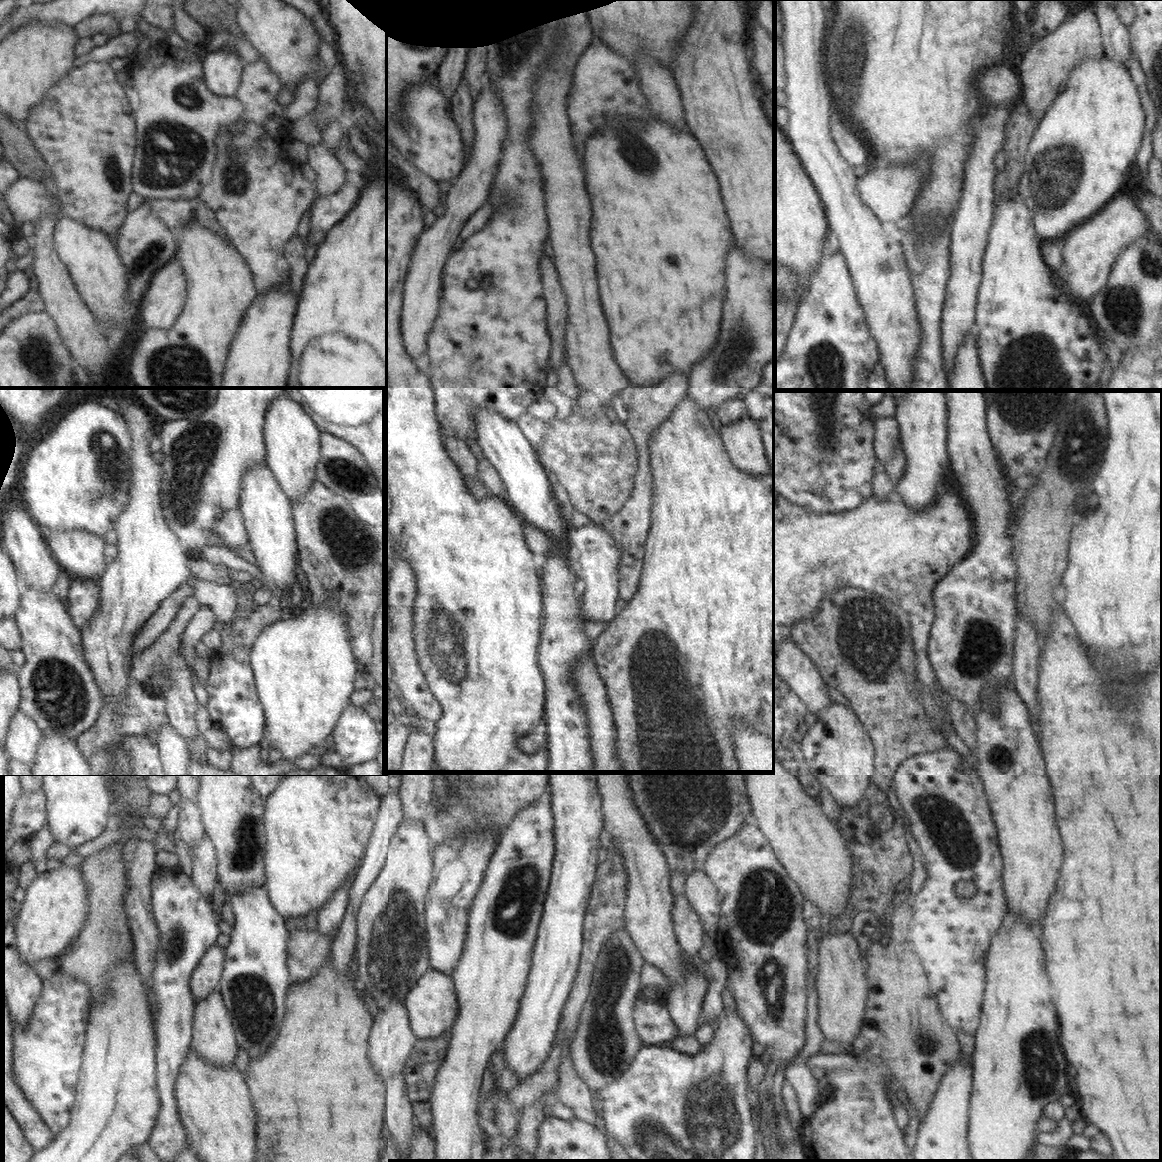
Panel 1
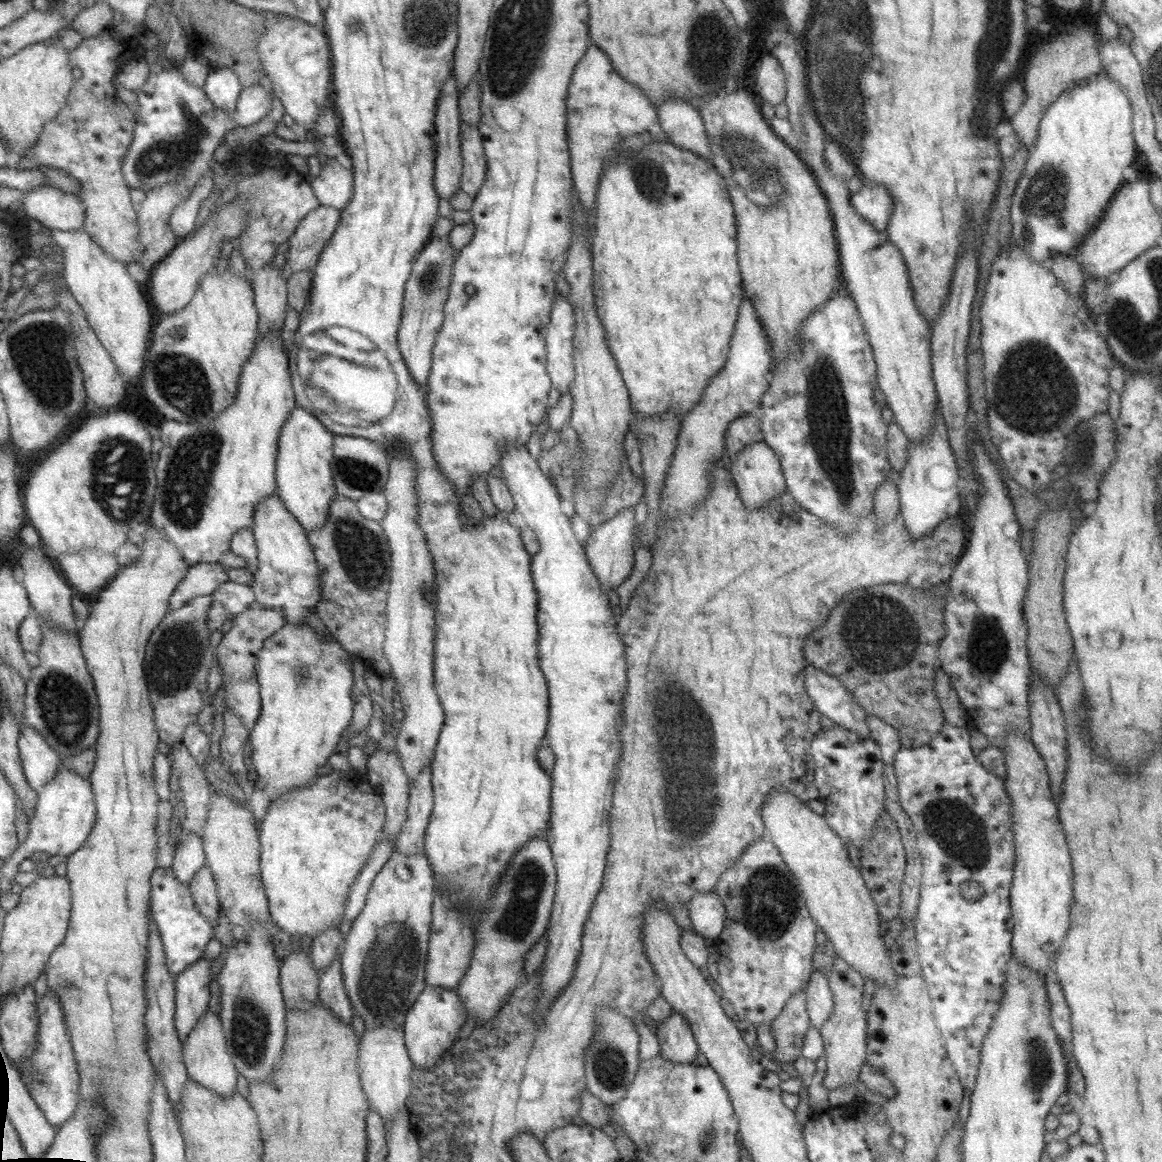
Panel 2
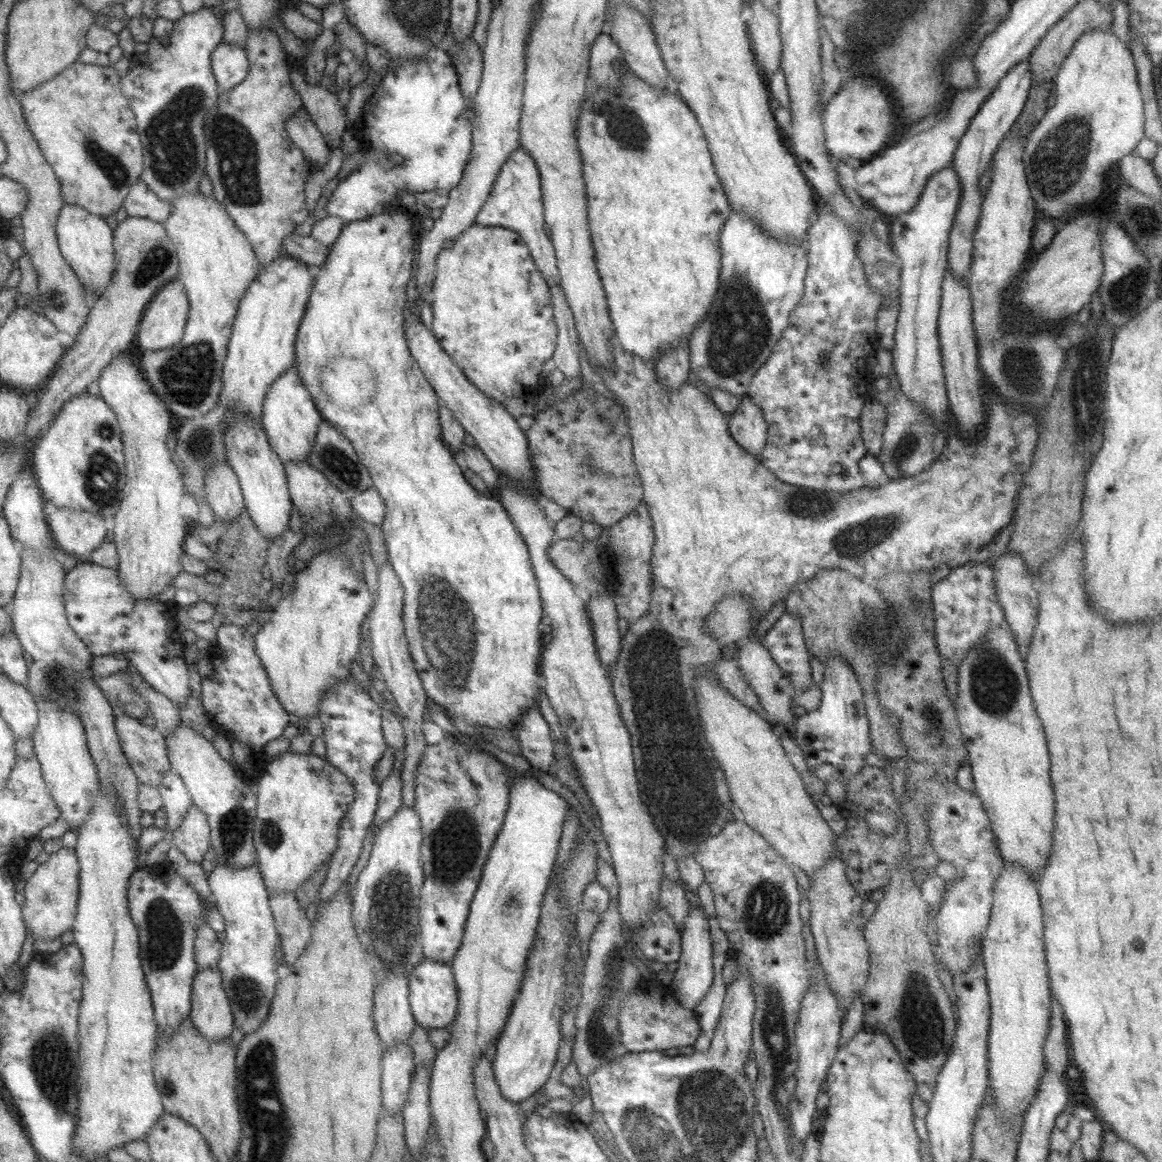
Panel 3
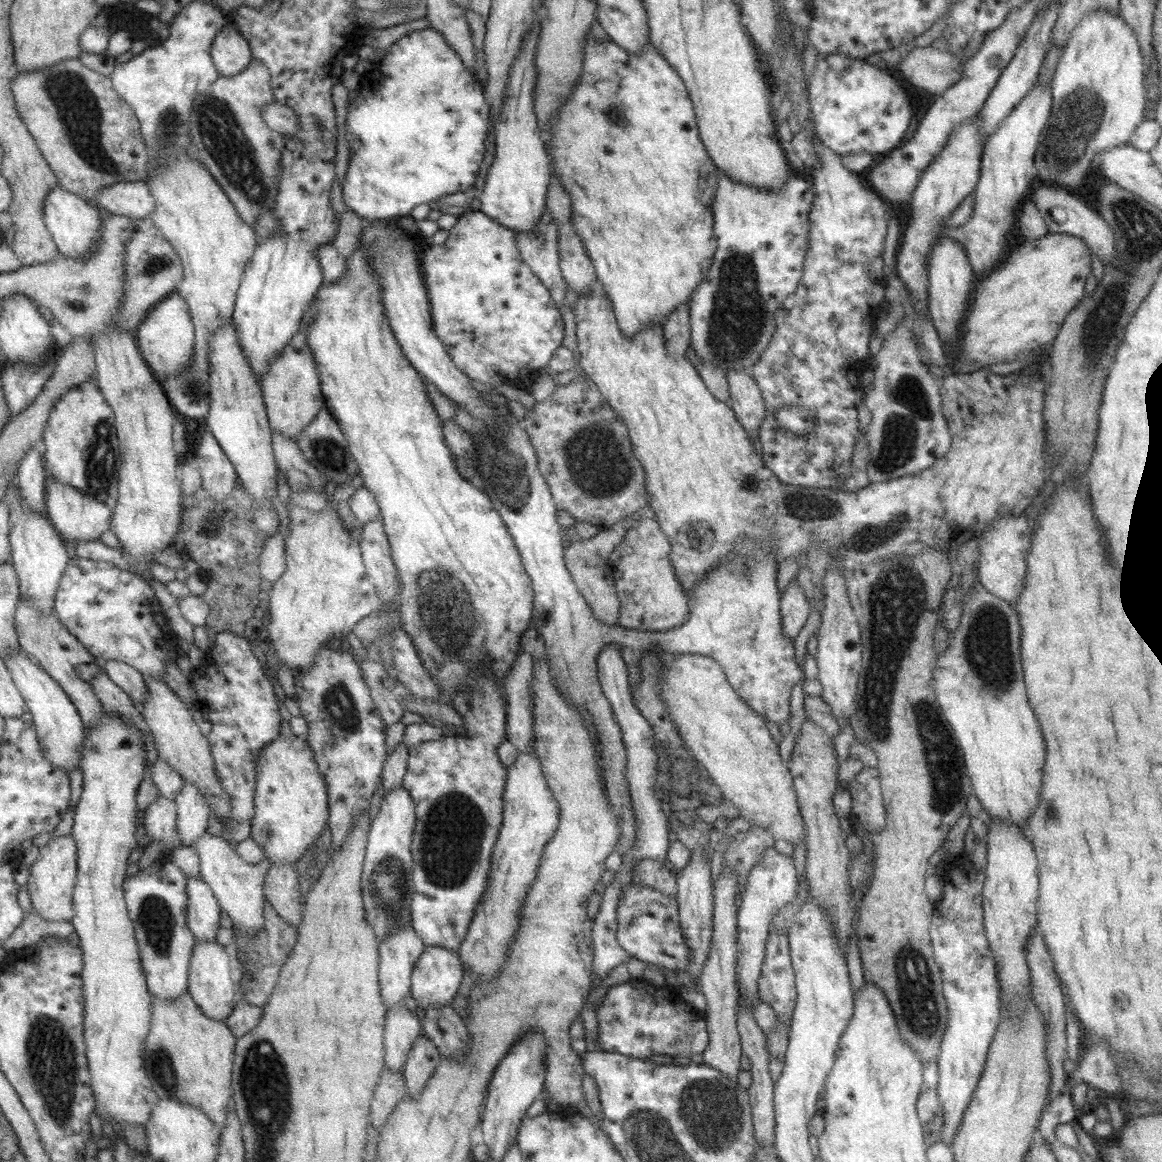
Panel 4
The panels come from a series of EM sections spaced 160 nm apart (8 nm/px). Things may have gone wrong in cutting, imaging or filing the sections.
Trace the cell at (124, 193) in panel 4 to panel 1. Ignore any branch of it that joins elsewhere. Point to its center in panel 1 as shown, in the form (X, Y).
(175, 213)

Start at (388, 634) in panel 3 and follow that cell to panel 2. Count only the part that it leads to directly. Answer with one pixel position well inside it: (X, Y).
(411, 838)

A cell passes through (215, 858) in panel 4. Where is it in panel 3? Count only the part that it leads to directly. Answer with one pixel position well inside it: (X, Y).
(247, 965)

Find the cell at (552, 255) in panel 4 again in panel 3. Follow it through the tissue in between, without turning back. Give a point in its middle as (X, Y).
(566, 358)

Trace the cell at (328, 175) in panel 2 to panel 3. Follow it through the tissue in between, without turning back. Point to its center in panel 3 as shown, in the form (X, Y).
(301, 129)

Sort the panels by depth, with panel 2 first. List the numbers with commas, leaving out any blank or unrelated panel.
2, 1, 3, 4

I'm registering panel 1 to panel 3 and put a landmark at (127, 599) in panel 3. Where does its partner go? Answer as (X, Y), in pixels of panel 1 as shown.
(122, 601)

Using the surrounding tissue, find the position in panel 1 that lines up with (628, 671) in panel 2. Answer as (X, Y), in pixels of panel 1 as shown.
(625, 666)

